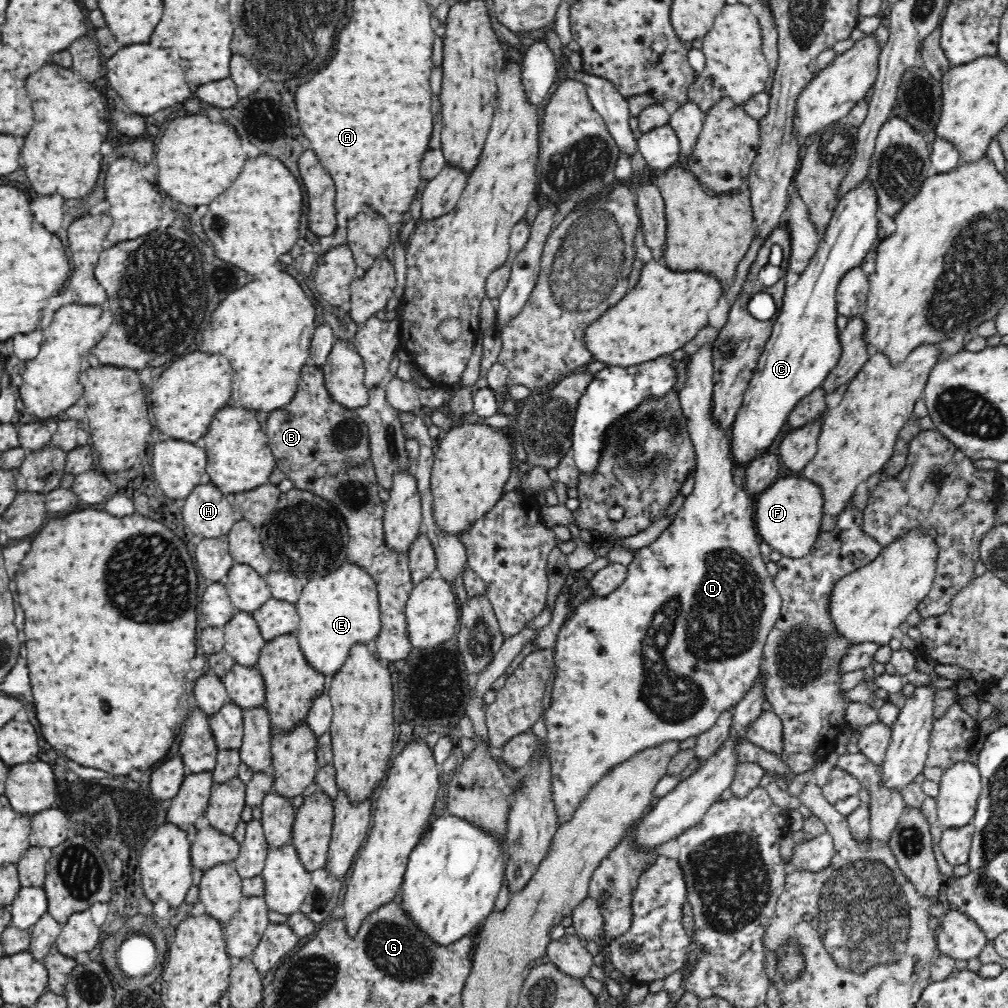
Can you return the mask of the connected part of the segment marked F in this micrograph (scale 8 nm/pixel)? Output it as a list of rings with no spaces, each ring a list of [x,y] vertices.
[[[780,477],[764,492],[756,497],[754,523],[756,532],[762,542],[767,542],[773,550],[782,553],[784,557],[802,559],[812,552],[814,543],[819,537],[822,524],[824,497],[820,485],[806,477]]]

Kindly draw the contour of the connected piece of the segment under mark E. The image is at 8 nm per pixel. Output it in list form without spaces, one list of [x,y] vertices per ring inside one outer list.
[[[349,561],[326,576],[304,582],[295,608],[300,621],[293,635],[312,668],[328,679],[344,667],[356,644],[367,645],[381,630],[377,584],[360,565]]]

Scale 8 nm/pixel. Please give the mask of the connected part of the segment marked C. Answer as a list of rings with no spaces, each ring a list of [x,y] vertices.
[[[865,178],[837,202],[810,265],[793,285],[786,285],[770,338],[748,382],[742,407],[730,426],[730,453],[734,465],[750,464],[768,453],[796,404],[815,388],[822,387],[826,376],[840,360],[842,343],[836,325],[836,288],[846,273],[861,267],[864,256],[874,246],[878,238],[878,212],[876,190]]]

